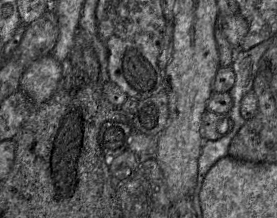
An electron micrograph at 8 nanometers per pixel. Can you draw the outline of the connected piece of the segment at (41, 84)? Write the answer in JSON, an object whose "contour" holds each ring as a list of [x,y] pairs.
{"contour":[[[49,54],[26,68],[20,79],[20,89],[35,106],[41,105],[53,95],[62,74],[62,63]]]}

